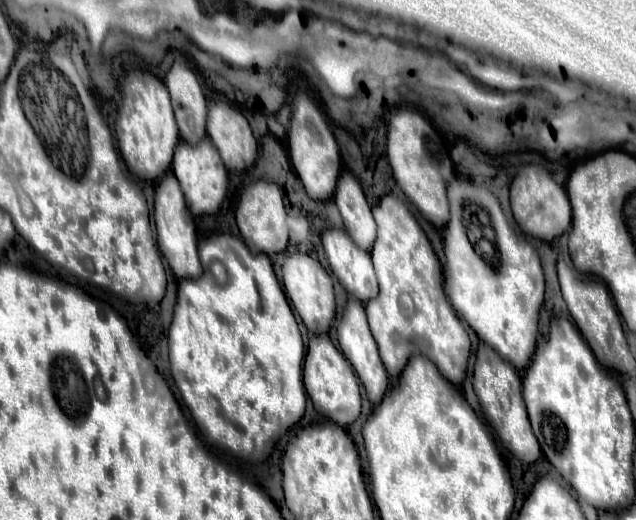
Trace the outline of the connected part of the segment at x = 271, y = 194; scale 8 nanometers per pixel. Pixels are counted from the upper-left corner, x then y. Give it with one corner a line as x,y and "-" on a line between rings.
255,182
255,184
251,184
241,194
235,218
237,218
241,238
253,254
271,256
271,254
283,252
287,248
287,242
289,242
289,230
287,230
287,222
285,222
287,212
285,212
285,206
283,206
281,192
273,182

